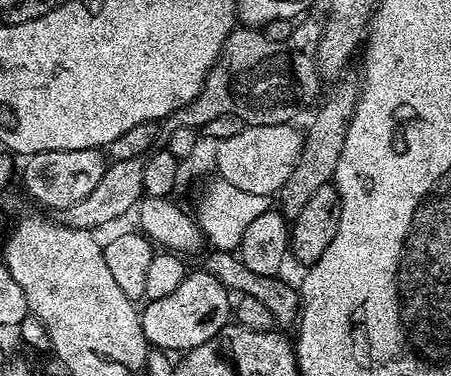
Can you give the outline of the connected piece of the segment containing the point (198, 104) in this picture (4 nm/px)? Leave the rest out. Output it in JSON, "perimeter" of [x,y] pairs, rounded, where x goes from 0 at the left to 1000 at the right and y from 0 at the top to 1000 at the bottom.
{"perimeter":[[[681,51],[665,56],[676,61],[659,59],[659,72],[630,106],[601,104],[583,93],[583,80],[548,66],[525,69],[488,133],[483,162],[470,176],[470,197],[461,202],[443,255],[401,295],[381,303],[381,338],[450,343],[459,327],[497,316],[503,306],[534,316],[534,330],[554,338],[656,322],[701,261],[712,261],[714,202],[701,154],[718,61]]]}

